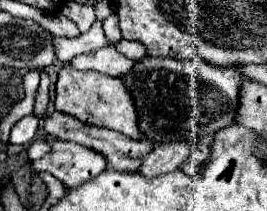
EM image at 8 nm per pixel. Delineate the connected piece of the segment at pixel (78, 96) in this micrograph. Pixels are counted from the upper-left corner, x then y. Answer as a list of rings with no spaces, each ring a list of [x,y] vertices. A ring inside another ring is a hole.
[[[67,64],[59,70],[55,108],[63,114],[69,114],[81,120],[83,124],[111,128],[135,140],[145,138],[145,134],[141,134],[139,130],[139,114],[137,114],[133,96],[129,94],[129,88],[125,86],[121,78],[113,78],[113,76],[93,72],[93,70],[81,72],[81,70],[75,70],[71,64]]]

